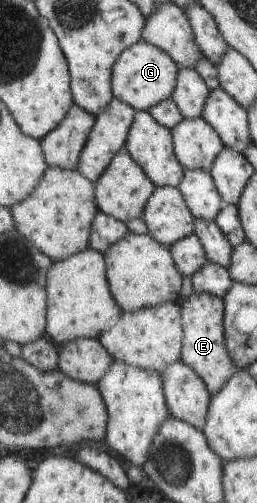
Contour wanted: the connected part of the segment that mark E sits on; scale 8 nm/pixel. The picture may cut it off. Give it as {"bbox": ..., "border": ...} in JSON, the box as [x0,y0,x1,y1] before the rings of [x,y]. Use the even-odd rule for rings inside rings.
{"bbox":[177,293,238,394],"border":[[[196,293],[177,303],[181,309],[183,348],[181,360],[204,380],[210,394],[218,393],[238,369],[229,358],[224,345],[223,298],[211,293]]]}

